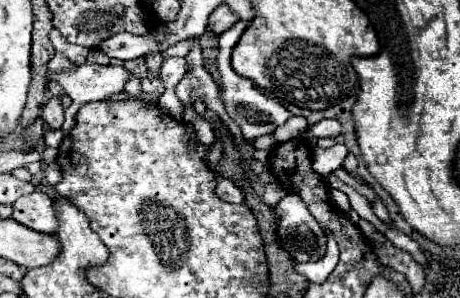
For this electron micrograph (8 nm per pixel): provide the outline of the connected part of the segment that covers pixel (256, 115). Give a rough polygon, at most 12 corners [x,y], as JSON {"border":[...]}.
{"border":[[248,23],[220,35],[222,101],[246,139],[272,135],[290,113],[230,67]]}

